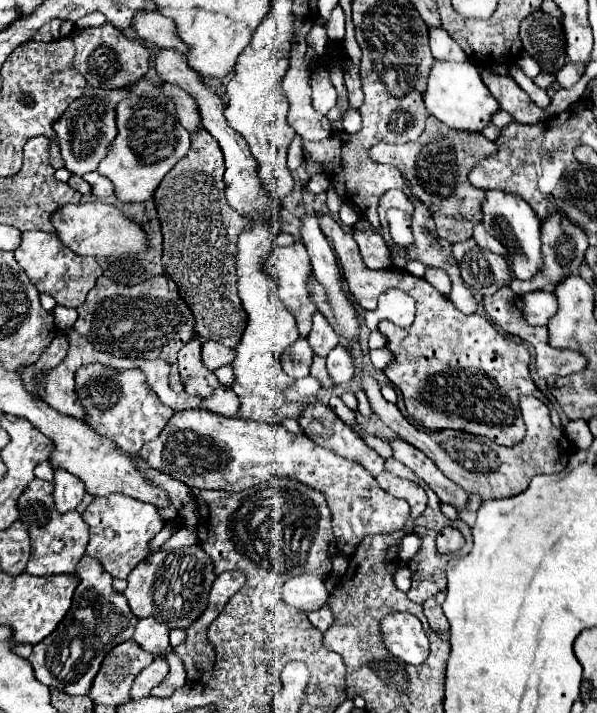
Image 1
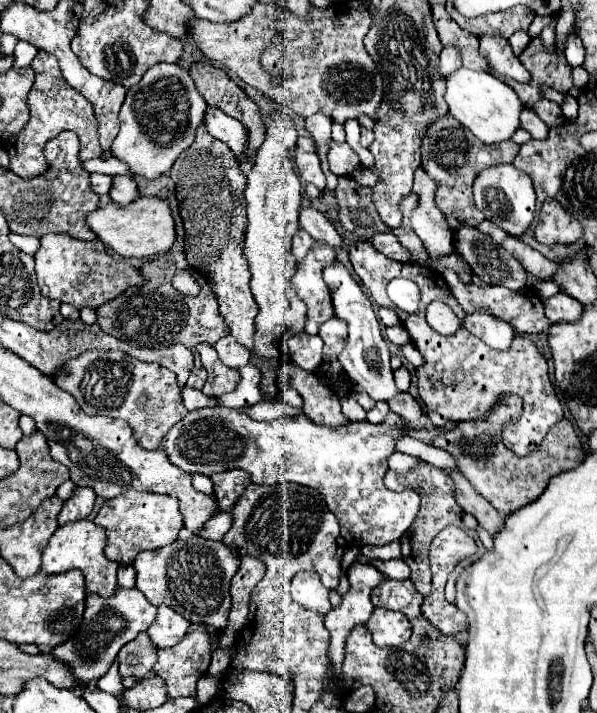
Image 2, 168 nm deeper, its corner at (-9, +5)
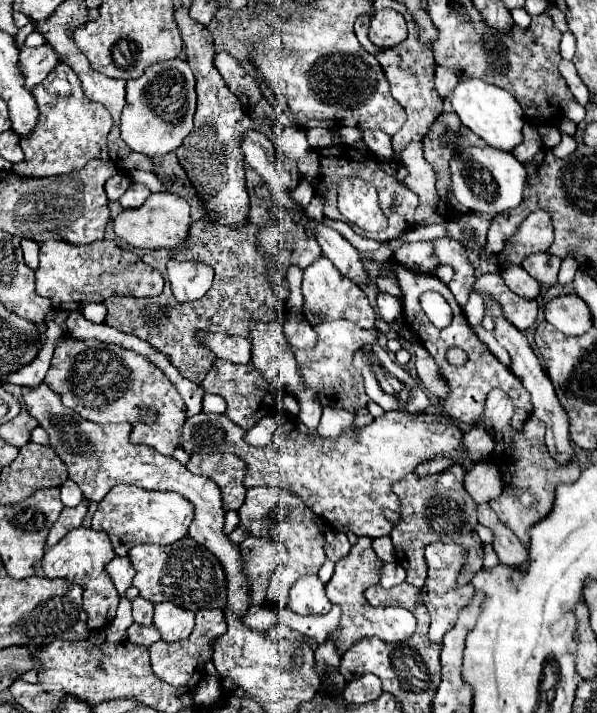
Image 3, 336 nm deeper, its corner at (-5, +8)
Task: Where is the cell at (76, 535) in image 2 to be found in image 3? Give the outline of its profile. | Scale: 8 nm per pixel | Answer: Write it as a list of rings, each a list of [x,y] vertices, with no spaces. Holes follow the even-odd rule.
[[[78,527],[70,531],[62,541],[46,549],[42,557],[42,575],[44,577],[62,577],[68,581],[78,583],[84,589],[84,611],[88,613],[88,627],[90,629],[102,629],[106,627],[114,615],[120,601],[120,595],[106,571],[106,565],[116,557],[110,537],[102,531],[94,531],[92,527]]]

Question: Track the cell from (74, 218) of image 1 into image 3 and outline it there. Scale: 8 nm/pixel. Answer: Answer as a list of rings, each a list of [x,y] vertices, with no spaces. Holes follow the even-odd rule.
[[[152,193],[142,207],[138,209],[122,209],[122,213],[114,219],[114,233],[128,245],[140,251],[152,249],[176,249],[186,241],[190,225],[190,205],[174,195],[174,193]]]

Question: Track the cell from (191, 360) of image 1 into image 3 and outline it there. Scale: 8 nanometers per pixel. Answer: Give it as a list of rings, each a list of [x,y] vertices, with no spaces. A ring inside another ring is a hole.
[[[222,359],[214,361],[214,367],[212,367],[210,375],[202,381],[202,389],[206,393],[218,393],[218,395],[222,395],[226,399],[226,403],[228,403],[224,415],[228,419],[232,419],[236,425],[240,425],[242,429],[250,429],[264,415],[274,413],[276,407],[278,407],[278,399],[282,395],[282,391],[276,391],[276,389],[274,389],[274,395],[272,395],[270,383],[262,377],[262,373],[258,373],[254,369],[252,363],[236,365],[236,363],[222,361]]]

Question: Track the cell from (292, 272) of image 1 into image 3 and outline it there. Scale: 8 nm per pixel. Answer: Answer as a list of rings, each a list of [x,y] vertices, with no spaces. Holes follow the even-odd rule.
[[[318,257],[312,265],[304,269],[302,281],[302,295],[304,295],[304,317],[314,327],[326,319],[348,319],[364,329],[374,327],[374,309],[370,307],[364,291],[358,285],[352,285],[348,277],[342,277],[334,263],[328,257]]]

